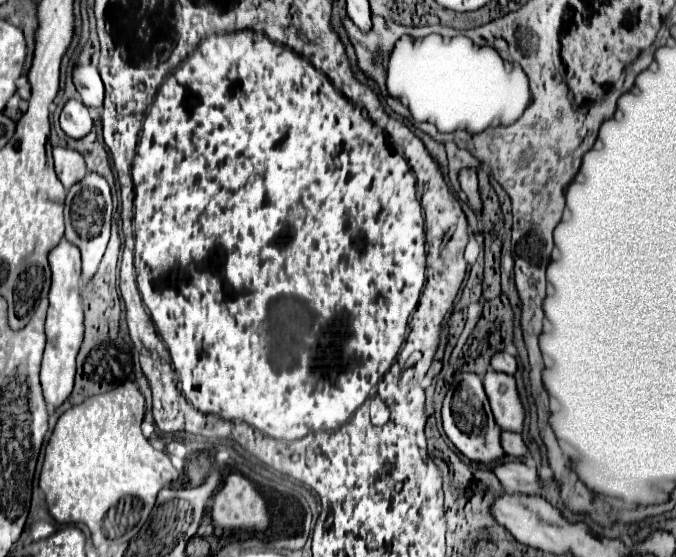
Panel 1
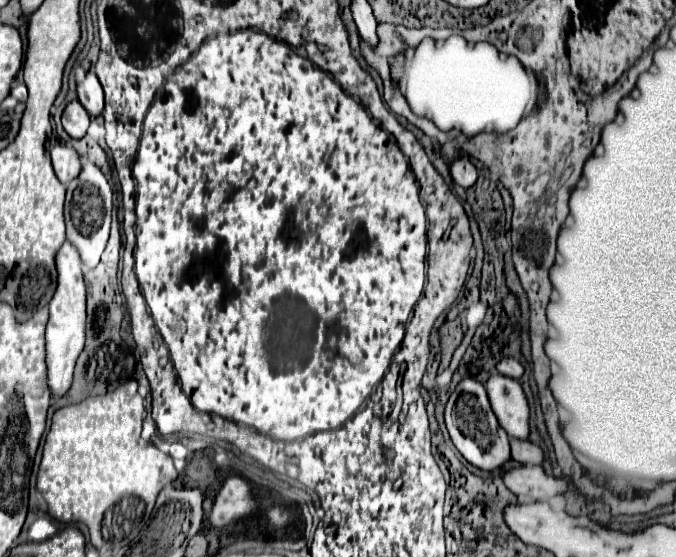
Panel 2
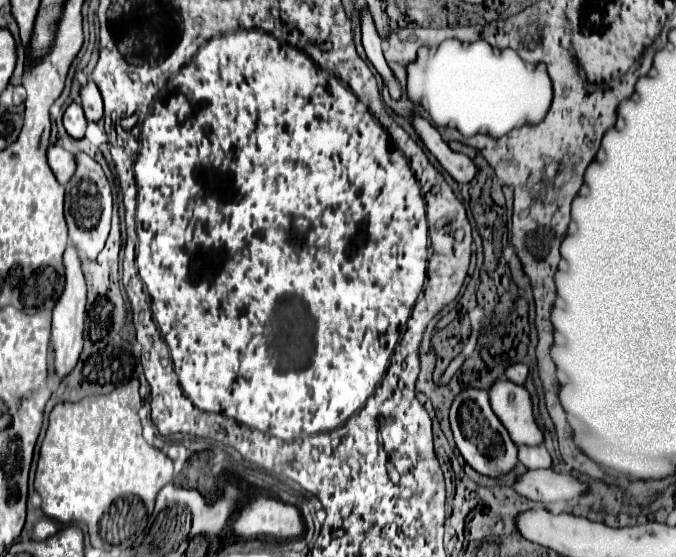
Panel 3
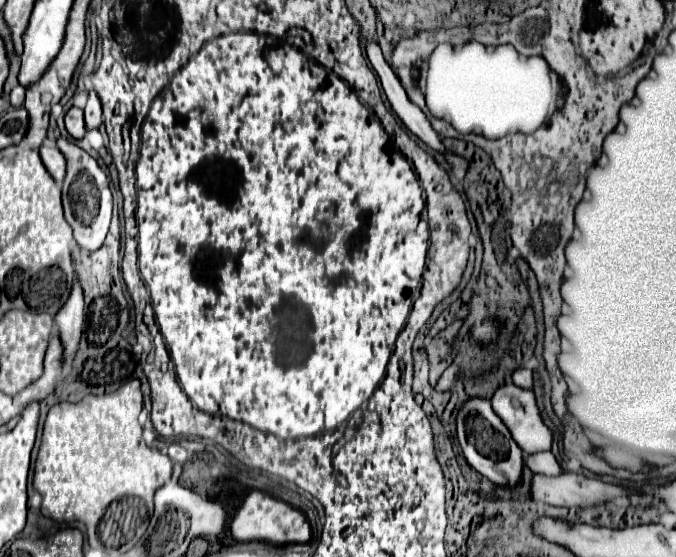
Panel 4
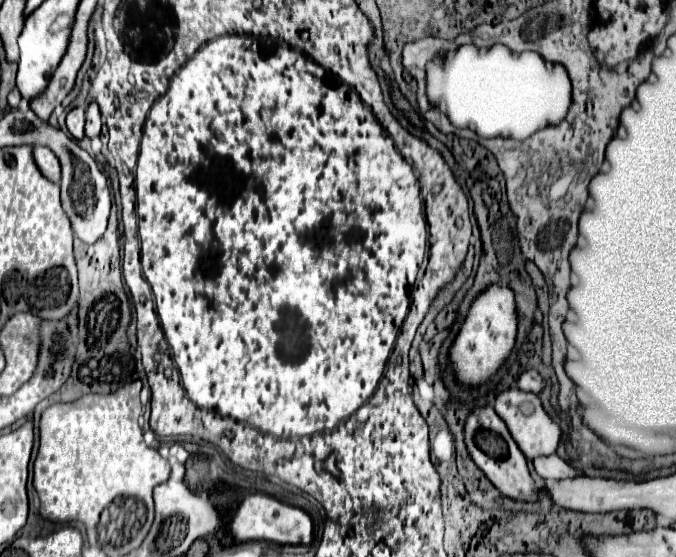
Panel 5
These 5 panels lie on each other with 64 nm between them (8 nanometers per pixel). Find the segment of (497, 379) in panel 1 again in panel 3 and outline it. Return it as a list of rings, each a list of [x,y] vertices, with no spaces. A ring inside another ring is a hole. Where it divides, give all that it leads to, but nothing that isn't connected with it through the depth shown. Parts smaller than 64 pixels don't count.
[[[498,380],[490,390],[490,404],[494,414],[510,432],[514,444],[544,444],[544,432],[534,420],[532,398],[524,386],[512,384],[510,380]]]

